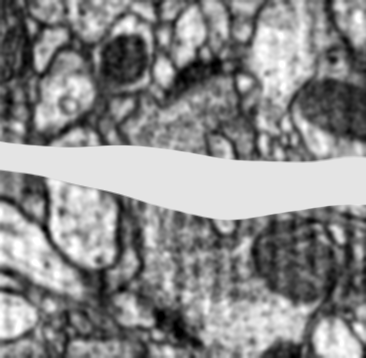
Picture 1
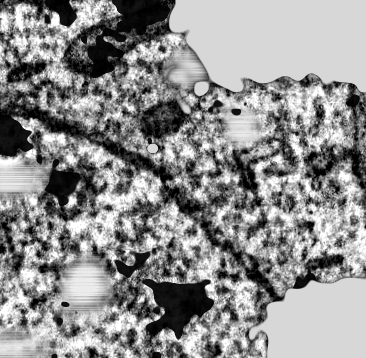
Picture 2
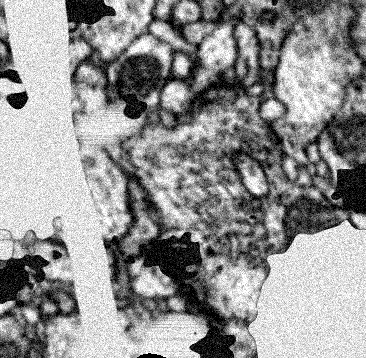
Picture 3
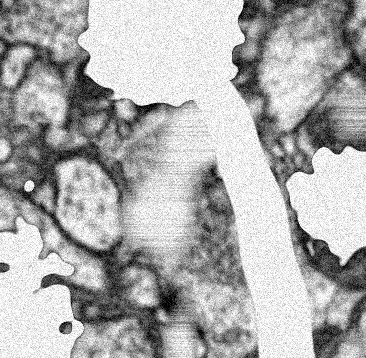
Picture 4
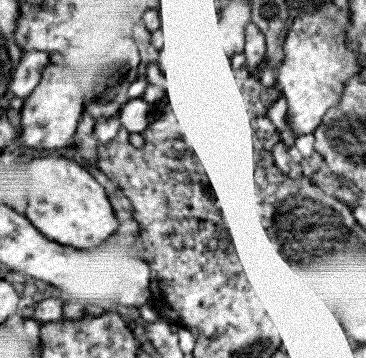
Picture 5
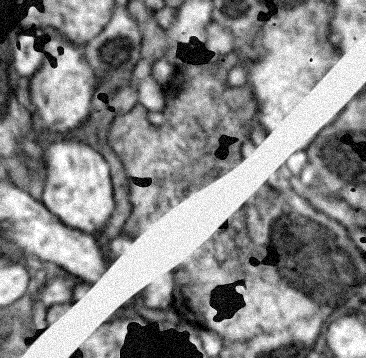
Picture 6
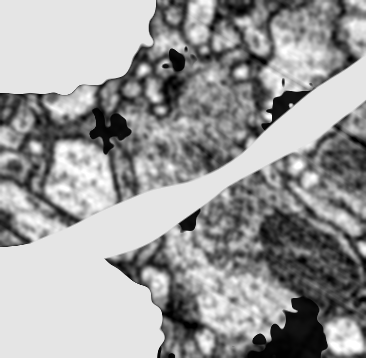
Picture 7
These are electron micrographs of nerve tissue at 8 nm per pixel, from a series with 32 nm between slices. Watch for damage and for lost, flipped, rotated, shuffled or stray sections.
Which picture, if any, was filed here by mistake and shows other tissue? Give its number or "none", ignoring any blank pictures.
2

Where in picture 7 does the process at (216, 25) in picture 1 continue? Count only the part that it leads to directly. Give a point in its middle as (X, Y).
(225, 36)

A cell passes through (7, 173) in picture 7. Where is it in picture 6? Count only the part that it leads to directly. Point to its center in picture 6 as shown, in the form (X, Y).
(13, 169)

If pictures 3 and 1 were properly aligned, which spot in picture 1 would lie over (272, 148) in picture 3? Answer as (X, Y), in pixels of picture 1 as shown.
(246, 125)

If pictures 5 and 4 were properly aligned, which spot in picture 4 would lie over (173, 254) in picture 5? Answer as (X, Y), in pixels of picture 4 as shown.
(178, 261)

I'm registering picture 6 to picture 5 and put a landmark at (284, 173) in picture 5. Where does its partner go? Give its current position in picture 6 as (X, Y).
(275, 190)

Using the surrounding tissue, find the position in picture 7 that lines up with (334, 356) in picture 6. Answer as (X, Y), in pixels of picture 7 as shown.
(328, 354)

